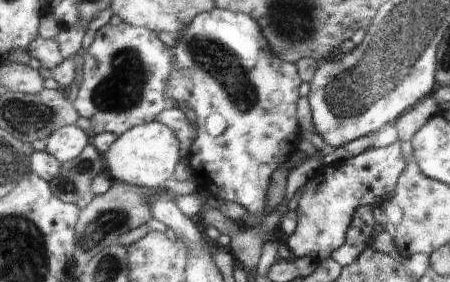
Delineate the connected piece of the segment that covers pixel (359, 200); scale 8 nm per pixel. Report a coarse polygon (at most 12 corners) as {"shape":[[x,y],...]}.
{"shape":[[398,140],[322,166],[300,191],[287,250],[317,264],[407,163]]}

